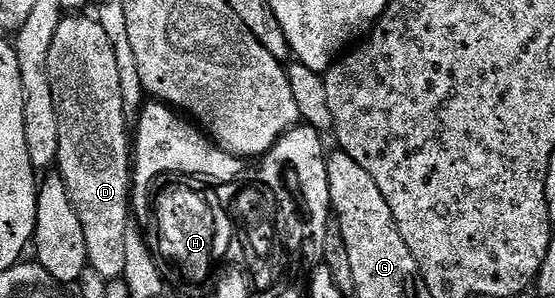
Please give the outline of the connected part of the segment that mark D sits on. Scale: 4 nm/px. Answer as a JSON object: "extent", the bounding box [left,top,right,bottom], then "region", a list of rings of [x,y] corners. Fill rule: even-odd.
{"extent":[48,16,132,280],"region":[[[84,16],[63,17],[61,24],[56,28],[56,36],[52,36],[52,48],[48,50],[48,76],[52,84],[52,100],[56,100],[56,116],[60,120],[60,152],[56,163],[56,170],[67,186],[68,196],[71,198],[72,208],[83,225],[84,239],[87,244],[87,260],[89,269],[95,270],[103,280],[121,279],[124,272],[124,242],[125,229],[132,220],[132,134],[126,125],[128,119],[124,112],[124,96],[120,96],[120,72],[116,68],[116,52],[112,48],[112,40],[104,32],[102,25],[93,17]]]}

